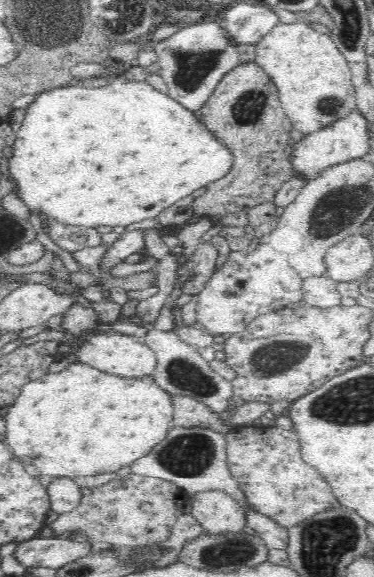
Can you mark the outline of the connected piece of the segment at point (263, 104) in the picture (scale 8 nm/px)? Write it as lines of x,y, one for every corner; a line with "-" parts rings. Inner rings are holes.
241,62
234,70
227,72
223,79
217,84
217,87
209,95
207,102
199,110
199,116
209,130
209,134
229,150
233,156
231,168
223,178
217,178
213,182
205,185
203,194
193,198
193,214
183,226
169,226
163,228
161,234
165,236
175,236
177,230
199,222
200,218
211,218
213,225
217,223
217,216
223,216
223,199
227,202
235,202
235,206
241,204
241,200
255,198
255,202
249,202
245,210
241,210
241,218
225,220
225,224
219,226
247,227
247,210
264,202
273,200
273,190
289,180
289,177
269,176
269,178
259,178
263,174
285,174
283,160
288,160
291,150
289,136
283,129
290,127
290,124
281,110
280,101
277,96
277,89
273,83
267,79
267,75
258,68
254,62
-
265,128
265,130
261,130
-
225,196
225,198
223,198

